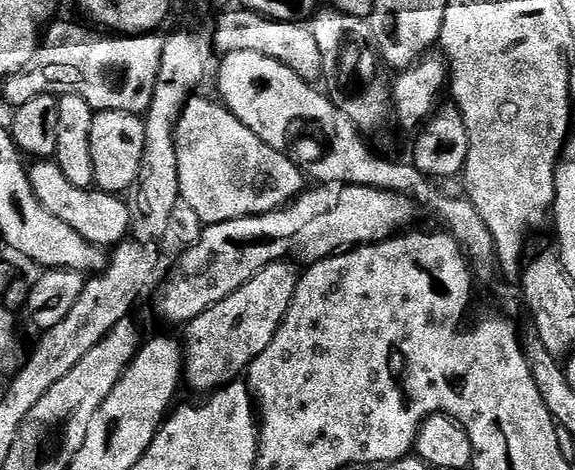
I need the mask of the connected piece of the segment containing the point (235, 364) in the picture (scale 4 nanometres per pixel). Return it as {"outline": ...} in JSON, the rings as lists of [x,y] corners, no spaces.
{"outline":[[[285,260],[271,263],[230,297],[192,319],[186,329],[188,339],[184,341],[184,379],[187,386],[189,383],[202,395],[219,390],[235,382],[269,347],[292,304],[298,278],[295,269],[291,262]]]}

